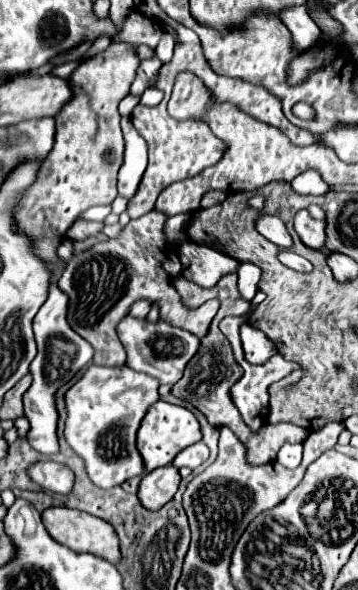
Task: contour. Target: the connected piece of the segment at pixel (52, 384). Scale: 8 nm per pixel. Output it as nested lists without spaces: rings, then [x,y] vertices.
[[[52,283],[52,289],[48,293],[48,301],[40,307],[38,315],[34,317],[34,335],[38,343],[38,355],[34,357],[30,365],[30,373],[34,377],[32,387],[24,393],[24,413],[30,421],[30,433],[28,443],[44,453],[54,455],[60,453],[58,447],[58,409],[56,409],[56,391],[66,385],[74,375],[92,363],[94,349],[88,341],[84,341],[66,321],[66,309],[68,309],[68,297]]]

